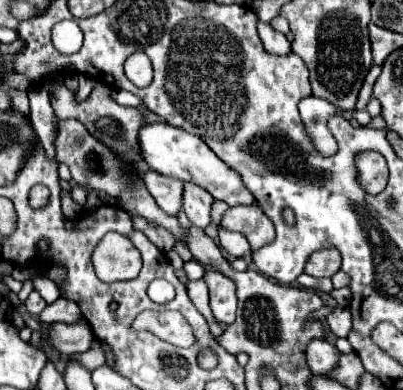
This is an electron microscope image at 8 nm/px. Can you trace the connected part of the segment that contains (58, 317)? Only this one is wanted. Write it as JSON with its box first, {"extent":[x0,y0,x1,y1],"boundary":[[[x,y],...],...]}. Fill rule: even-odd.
{"extent":[39,299,83,325],"boundary":[[[57,299],[55,303],[47,305],[45,311],[39,315],[39,321],[49,325],[49,323],[77,323],[81,321],[83,315],[79,311],[79,307],[73,301],[67,299]]]}

